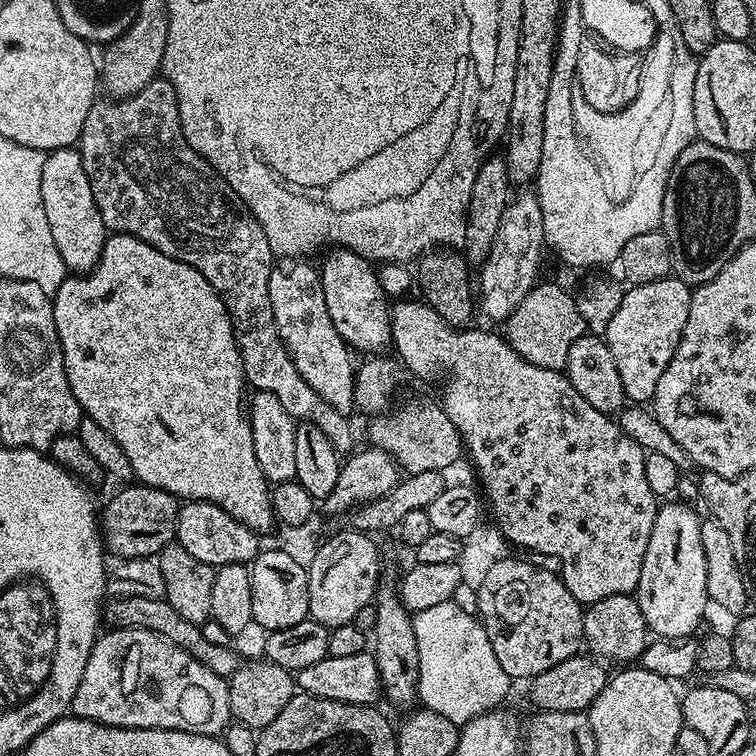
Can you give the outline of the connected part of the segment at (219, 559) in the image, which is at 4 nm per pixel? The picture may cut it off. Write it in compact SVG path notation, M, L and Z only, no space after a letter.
M190 500L181 503L176 527L175 543L186 550L186 554L194 554L198 562L206 562L213 566L221 564L246 564L251 565L252 560L262 550L261 537L250 526L238 522L222 510L222 506L211 504L205 500Z

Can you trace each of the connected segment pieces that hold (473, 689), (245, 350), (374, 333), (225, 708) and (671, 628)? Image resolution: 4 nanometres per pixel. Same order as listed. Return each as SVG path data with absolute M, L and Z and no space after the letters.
M451 600L430 610L415 613L412 618L414 638L418 638L418 700L421 705L442 718L450 718L463 726L484 712L497 709L504 695L514 684L513 677L502 670L502 665L490 646L483 623L476 616L458 610Z
M157 78L133 96L97 99L90 114L86 114L78 151L90 178L90 190L94 190L94 202L98 202L105 229L112 234L130 234L154 246L154 250L162 250L162 254L194 266L194 270L198 270L198 274L214 286L232 315L232 329L240 347L245 381L251 387L253 384L256 392L274 394L293 420L314 422L314 426L330 438L336 452L351 453L354 445L349 417L332 409L311 389L309 383L303 381L279 336L270 304L270 274L274 265L270 242L246 202L242 202L236 191L194 151L190 142L186 142L174 86L170 86L168 80Z
M337 247L325 258L324 265L319 265L318 271L334 329L349 349L368 352L364 354L383 353L380 351L392 343L392 314L389 297L379 285L373 261L354 254L349 248Z
M114 628L97 639L86 670L82 670L82 682L74 694L70 712L110 728L165 728L215 737L228 727L232 715L228 680L202 666L186 650L145 628Z
M664 502L656 509L646 558L642 558L642 578L638 578L634 593L638 606L642 606L642 618L646 618L649 633L656 638L691 637L704 616L704 607L710 604L706 590L706 554L702 554L701 517L696 516L696 510L683 502Z

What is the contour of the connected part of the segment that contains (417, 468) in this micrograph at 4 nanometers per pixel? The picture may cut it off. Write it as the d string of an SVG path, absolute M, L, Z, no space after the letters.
M408 404L387 414L380 414L368 428L371 447L381 448L396 459L397 466L407 475L436 471L443 473L462 456L462 441L454 422L436 404Z

